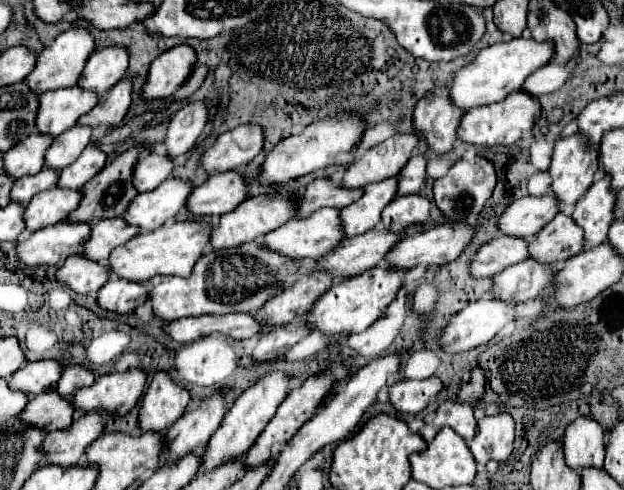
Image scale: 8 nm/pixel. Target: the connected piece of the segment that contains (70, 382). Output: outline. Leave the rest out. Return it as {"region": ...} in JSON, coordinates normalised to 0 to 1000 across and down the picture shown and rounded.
{"region":[[[115,743],[115,747],[103,751],[90,796],[96,800],[96,808],[109,812],[109,808],[119,804],[119,796],[144,788],[151,776],[154,776],[154,759],[147,759],[135,743]]]}

